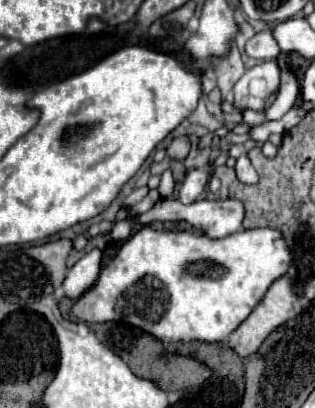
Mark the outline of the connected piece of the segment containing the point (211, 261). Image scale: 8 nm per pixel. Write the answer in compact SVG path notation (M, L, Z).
M143 227L123 243L119 255L115 255L99 273L95 285L73 303L71 313L85 323L125 321L161 341L223 343L249 317L273 281L289 271L291 261L293 253L287 247L283 233L271 227L245 229L223 239L211 239L193 231L157 231Z

